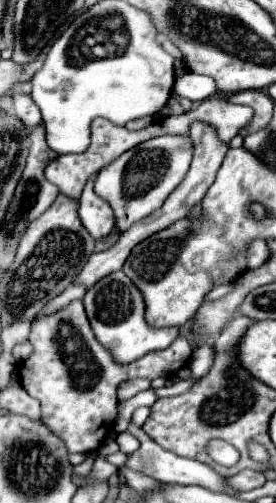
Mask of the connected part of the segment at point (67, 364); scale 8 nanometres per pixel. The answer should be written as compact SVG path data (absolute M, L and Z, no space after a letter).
M79 299L71 301L67 307L55 311L51 315L33 319L29 343L33 345L33 353L17 365L19 383L27 389L27 393L31 397L39 399L41 417L43 417L45 425L49 425L49 429L55 429L55 433L65 441L69 453L93 453L99 449L99 445L111 431L109 421L115 421L115 417L117 417L117 387L119 387L119 383L123 383L125 379L133 379L133 377L155 379L159 375L173 375L175 371L179 371L181 367L185 367L189 363L191 353L193 353L191 343L185 337L177 337L167 349L153 351L129 365L117 365L109 357L109 351L105 347L101 347L97 343L97 339L93 337L93 331L89 327L89 321L87 321L87 315L83 309L83 301L79 301Z

